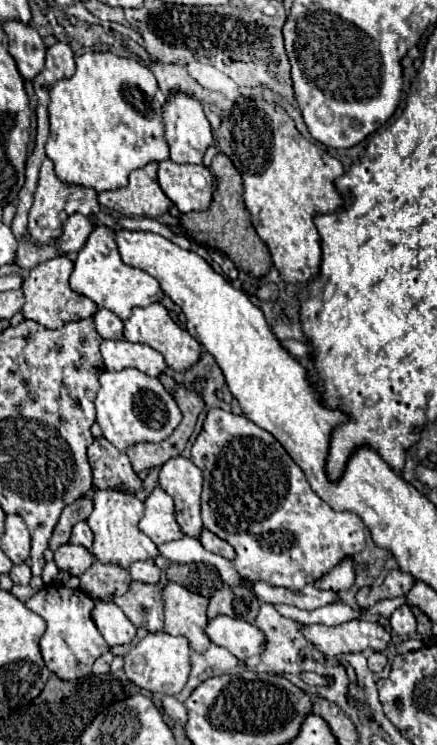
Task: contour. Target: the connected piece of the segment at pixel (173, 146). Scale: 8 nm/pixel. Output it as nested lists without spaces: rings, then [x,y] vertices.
[[[176,90],[172,100],[162,106],[162,124],[164,124],[164,138],[170,146],[170,160],[178,164],[202,164],[202,156],[206,148],[212,144],[212,126],[202,110],[200,100],[192,94]]]

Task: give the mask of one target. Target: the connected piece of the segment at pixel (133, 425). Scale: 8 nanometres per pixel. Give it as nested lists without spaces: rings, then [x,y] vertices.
[[[124,368],[120,372],[106,370],[100,374],[100,388],[96,394],[96,422],[102,428],[102,436],[120,452],[136,442],[166,440],[180,420],[180,408],[158,378],[152,378],[136,368]]]

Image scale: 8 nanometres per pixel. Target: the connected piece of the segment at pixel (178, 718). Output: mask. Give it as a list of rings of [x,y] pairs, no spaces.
[[[164,696],[162,698],[162,708],[164,712],[174,720],[174,722],[180,722],[184,724],[186,722],[186,708],[180,700],[176,700],[174,696]]]

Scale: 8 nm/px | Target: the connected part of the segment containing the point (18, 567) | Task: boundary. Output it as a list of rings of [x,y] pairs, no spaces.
[[[14,564],[12,570],[8,572],[8,576],[10,576],[10,580],[12,580],[14,584],[28,584],[32,574],[30,574],[28,564]]]

